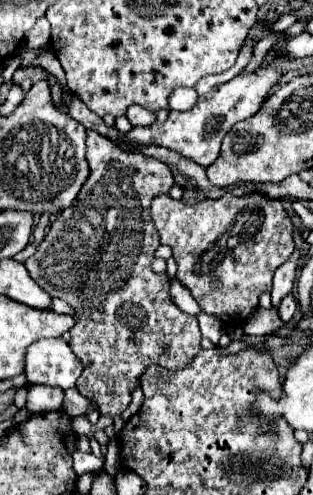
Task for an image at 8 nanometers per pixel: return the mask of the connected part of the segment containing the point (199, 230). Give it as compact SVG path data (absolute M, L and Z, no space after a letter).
M226 193L220 199L204 199L196 205L160 195L150 205L152 221L160 233L162 245L170 245L178 261L178 279L190 289L200 309L222 319L226 327L240 327L258 309L258 297L272 291L272 275L294 251L294 223L282 207L280 199L270 199L264 193L234 195Z

